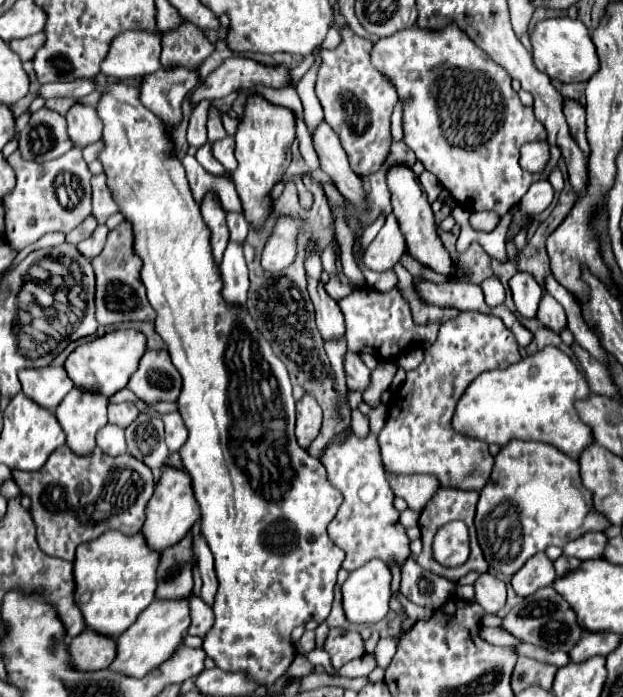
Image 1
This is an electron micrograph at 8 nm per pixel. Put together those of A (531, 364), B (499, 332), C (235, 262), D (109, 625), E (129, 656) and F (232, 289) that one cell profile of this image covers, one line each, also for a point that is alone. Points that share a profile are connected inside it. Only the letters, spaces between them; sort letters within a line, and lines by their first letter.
A
B
C F
D
E

